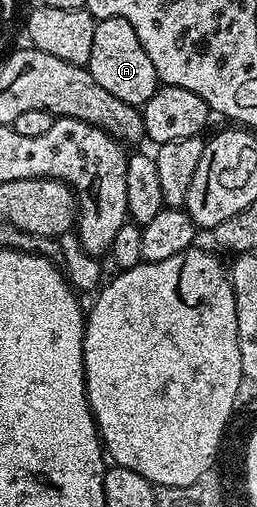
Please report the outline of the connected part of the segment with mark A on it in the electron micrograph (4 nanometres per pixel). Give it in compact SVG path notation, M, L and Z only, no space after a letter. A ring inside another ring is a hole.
M102 18L97 22L87 69L100 87L111 92L111 96L136 108L144 107L145 102L151 100L159 88L155 64L151 64L151 56L147 56L135 28L131 28L125 18Z

